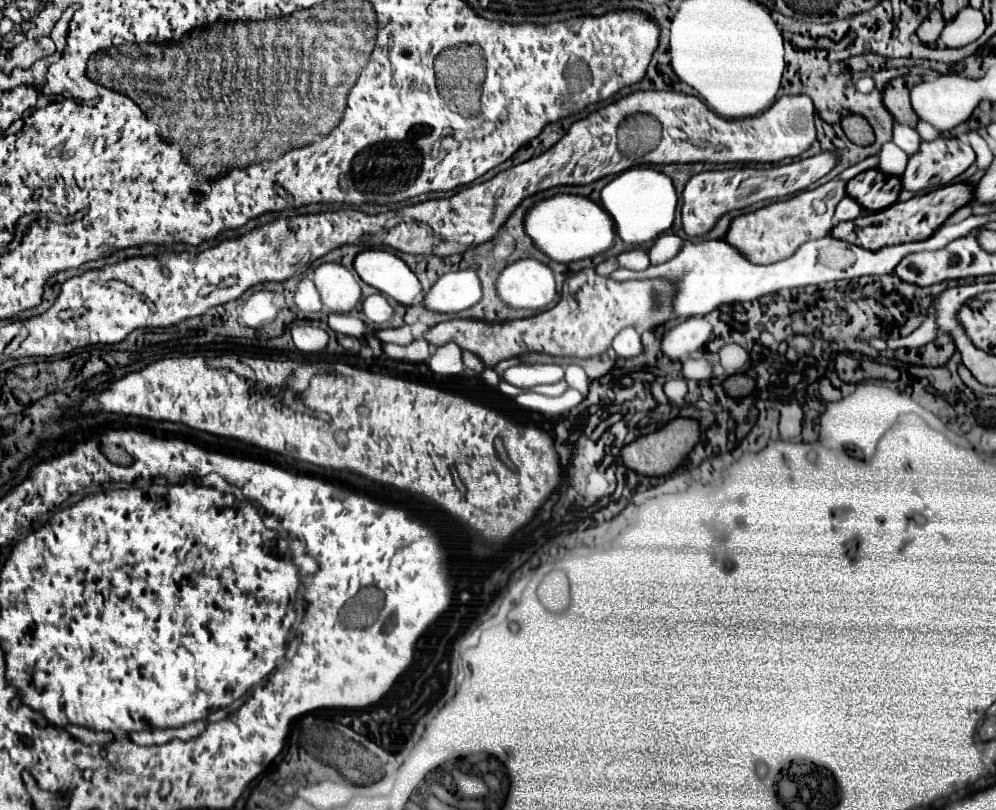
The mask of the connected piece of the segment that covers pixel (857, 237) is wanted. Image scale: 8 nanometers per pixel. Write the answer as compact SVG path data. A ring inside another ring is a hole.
M956 183L956 185L948 185L924 195L916 195L908 201L898 201L892 207L886 207L884 211L878 213L868 213L864 217L858 217L854 221L846 221L840 223L832 229L832 235L838 239L844 239L848 243L860 245L862 249L868 251L878 251L882 247L888 245L898 245L898 243L910 243L910 241L924 241L928 239L938 227L944 225L944 221L958 211L960 207L972 203L972 193L974 193L974 185L972 183Z

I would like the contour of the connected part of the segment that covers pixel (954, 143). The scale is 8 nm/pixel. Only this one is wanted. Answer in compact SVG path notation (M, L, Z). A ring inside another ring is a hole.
M938 137L934 141L924 141L920 145L920 151L912 159L908 159L908 167L902 175L902 185L904 185L904 189L914 191L914 193L918 193L922 189L928 189L932 185L932 181L936 181L936 179L938 179L938 183L948 185L954 177L962 175L974 161L976 161L974 149L960 139Z

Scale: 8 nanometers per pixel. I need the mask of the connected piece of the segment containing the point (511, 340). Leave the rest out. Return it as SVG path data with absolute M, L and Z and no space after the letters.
M590 271L586 285L582 285L580 293L574 295L574 299L576 299L574 305L568 305L568 293L564 289L562 299L556 307L552 307L544 313L538 313L530 319L516 319L516 321L506 321L506 323L496 323L496 325L490 325L484 321L474 321L474 319L452 319L452 321L444 321L444 323L438 323L438 325L426 329L422 333L422 337L432 347L440 347L444 343L456 343L460 349L472 351L484 363L486 369L492 369L496 363L500 363L504 359L520 357L520 355L526 355L532 351L548 353L554 357L594 357L594 355L604 353L612 345L612 339L626 327L650 331L650 329L656 329L658 325L664 325L668 319L672 319L674 317L674 307L672 307L674 295L676 295L676 285L670 283L668 279L662 279L662 277L658 277L658 279L632 279L632 281L620 283L620 281L614 281L610 277L602 277L602 275L596 275Z

